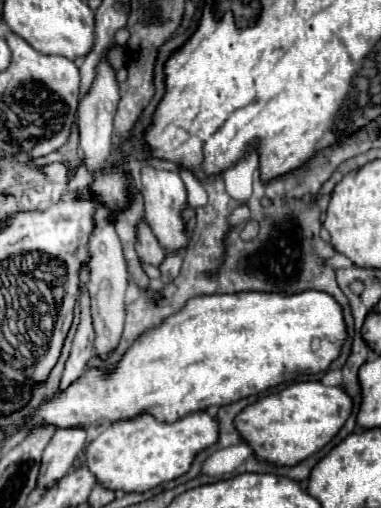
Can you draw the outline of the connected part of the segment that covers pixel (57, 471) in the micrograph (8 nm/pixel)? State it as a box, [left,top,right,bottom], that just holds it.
[38,428,86,488]

